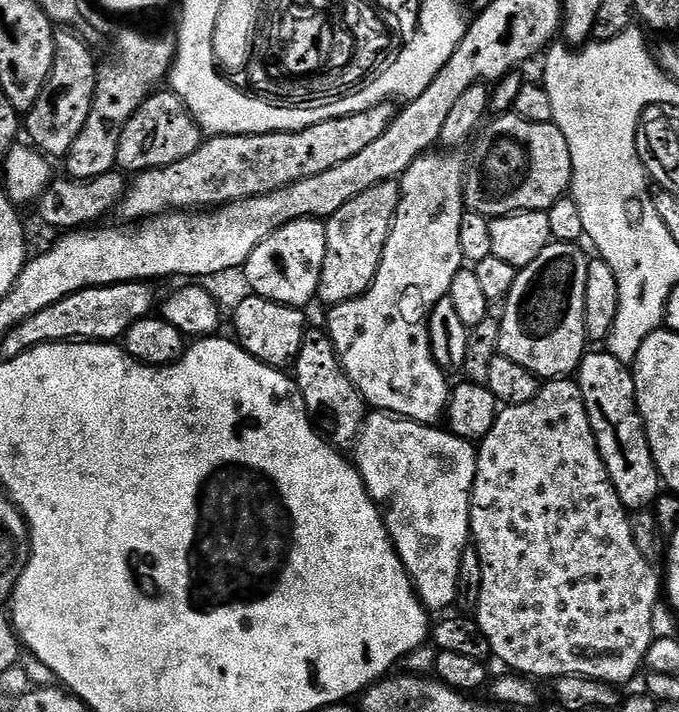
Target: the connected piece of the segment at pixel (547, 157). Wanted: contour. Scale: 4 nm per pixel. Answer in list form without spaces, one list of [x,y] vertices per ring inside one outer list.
[[[500,114],[492,119],[489,119],[487,123],[483,125],[482,131],[475,137],[474,143],[471,145],[471,148],[473,147],[472,161],[470,159],[467,161],[466,171],[464,173],[465,209],[469,212],[477,212],[478,214],[482,214],[489,218],[512,216],[515,212],[547,212],[550,206],[554,206],[554,202],[558,202],[566,195],[572,182],[572,159],[570,158],[570,146],[566,146],[566,138],[562,134],[562,130],[554,122],[549,124],[528,122],[515,114]]]

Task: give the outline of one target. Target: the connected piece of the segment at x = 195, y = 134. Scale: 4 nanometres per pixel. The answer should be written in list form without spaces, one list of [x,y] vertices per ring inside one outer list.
[[[157,90],[134,110],[130,122],[120,132],[116,150],[116,168],[128,174],[149,172],[182,162],[202,142],[202,129],[188,113],[188,107],[171,90]]]

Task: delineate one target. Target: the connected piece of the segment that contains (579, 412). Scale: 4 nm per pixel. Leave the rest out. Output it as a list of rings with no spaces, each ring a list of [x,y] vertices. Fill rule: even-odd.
[[[561,378],[559,380],[547,381],[547,383],[541,387],[539,394],[534,398],[530,398],[530,402],[524,402],[522,406],[510,404],[499,409],[490,434],[486,434],[486,438],[479,441],[478,444],[478,451],[476,453],[476,477],[474,478],[474,486],[472,487],[472,508],[468,511],[468,519],[470,521],[470,540],[476,547],[478,558],[481,559],[481,593],[478,594],[474,619],[476,625],[479,626],[482,630],[482,634],[486,638],[489,653],[491,653],[493,657],[496,655],[497,658],[508,667],[505,669],[511,670],[513,673],[519,674],[524,678],[536,678],[532,676],[548,676],[547,678],[555,678],[557,676],[585,676],[586,678],[601,680],[613,686],[621,686],[620,684],[626,683],[627,680],[634,679],[635,676],[639,674],[640,668],[642,672],[642,669],[645,667],[644,655],[647,654],[648,648],[654,639],[651,630],[651,614],[653,614],[654,608],[662,596],[662,580],[661,577],[660,580],[656,577],[655,570],[648,565],[651,564],[649,557],[642,555],[638,550],[638,546],[634,546],[634,534],[632,533],[629,509],[625,508],[624,503],[620,501],[618,494],[614,490],[614,486],[610,482],[608,471],[602,462],[600,451],[596,445],[594,430],[590,426],[590,418],[588,417],[588,411],[584,405],[582,390],[575,379]]]

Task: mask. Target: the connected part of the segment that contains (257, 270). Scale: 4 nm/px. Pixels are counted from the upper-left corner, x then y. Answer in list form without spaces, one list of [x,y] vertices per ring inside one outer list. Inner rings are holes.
[[[295,220],[282,226],[282,230],[270,234],[270,238],[266,238],[266,242],[262,242],[262,246],[258,246],[258,250],[254,250],[254,254],[250,254],[250,258],[243,266],[242,275],[248,279],[248,284],[252,287],[249,289],[255,295],[279,304],[285,304],[291,308],[303,309],[304,304],[313,303],[316,300],[318,282],[322,274],[322,262],[326,262],[325,221]]]

